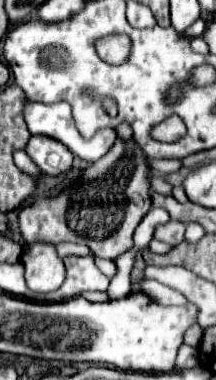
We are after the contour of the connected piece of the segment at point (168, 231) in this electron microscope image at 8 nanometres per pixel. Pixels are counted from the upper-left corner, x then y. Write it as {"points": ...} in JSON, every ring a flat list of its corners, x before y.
{"points":[[169,221,169,223,165,223,165,225,159,225,157,229,155,229,155,239,159,239,159,241,169,241,169,245,179,245,183,239,185,239,185,229,187,229,187,225,185,223,179,223,179,221]]}

